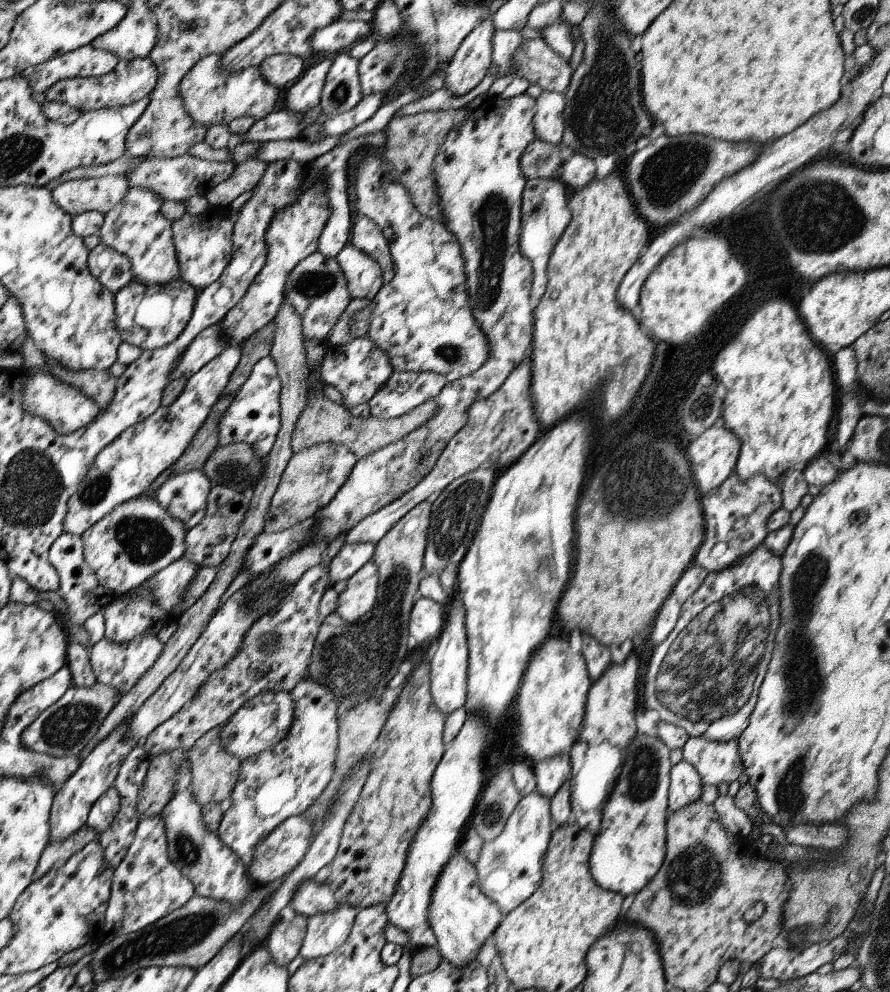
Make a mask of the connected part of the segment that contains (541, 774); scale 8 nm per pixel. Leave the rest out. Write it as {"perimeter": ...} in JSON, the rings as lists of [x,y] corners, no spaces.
{"perimeter":[[[568,751],[532,765],[537,778],[535,790],[549,799],[571,776],[571,758]]]}

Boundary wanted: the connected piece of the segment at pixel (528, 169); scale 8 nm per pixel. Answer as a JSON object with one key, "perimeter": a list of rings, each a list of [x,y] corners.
{"perimeter":[[[534,139],[520,157],[521,171],[530,179],[556,177],[562,168],[558,145]]]}

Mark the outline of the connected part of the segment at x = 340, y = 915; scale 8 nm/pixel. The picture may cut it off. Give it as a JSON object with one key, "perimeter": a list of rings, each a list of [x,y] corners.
{"perimeter":[[[338,902],[334,910],[307,917],[307,933],[298,956],[307,961],[336,950],[348,938],[357,912],[353,904]]]}

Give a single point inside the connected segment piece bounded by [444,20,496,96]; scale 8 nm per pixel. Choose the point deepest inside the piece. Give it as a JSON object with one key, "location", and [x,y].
{"location":[469,65]}

